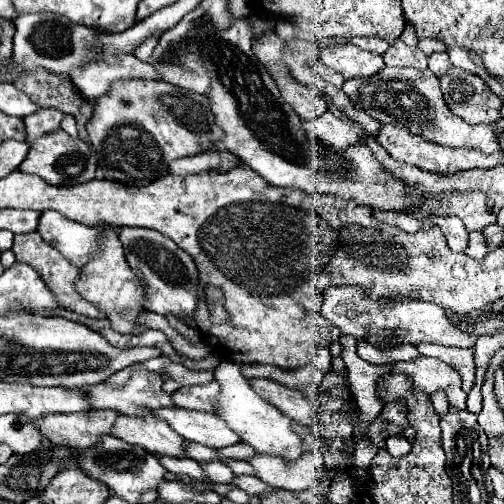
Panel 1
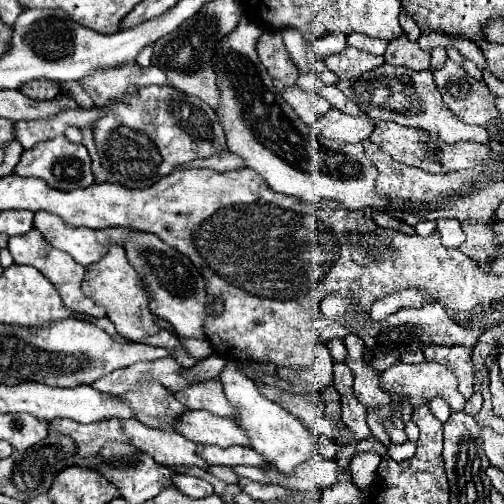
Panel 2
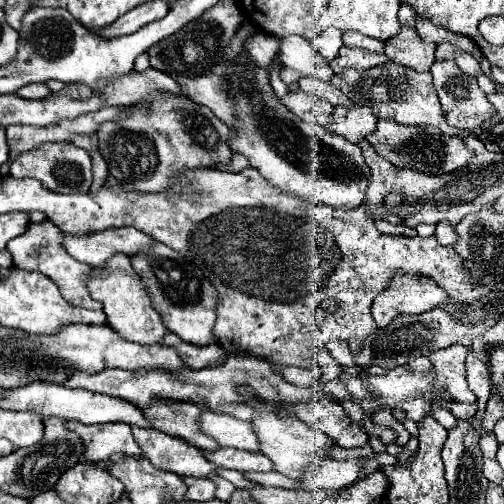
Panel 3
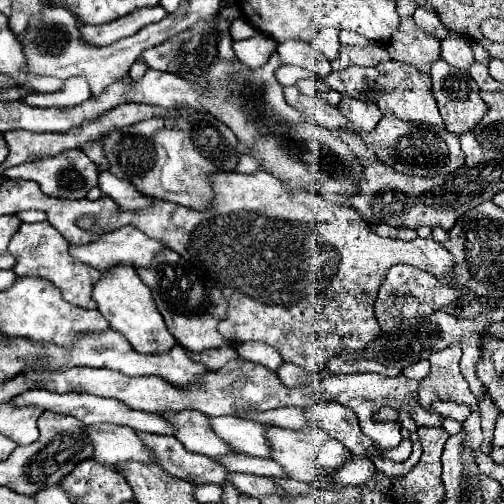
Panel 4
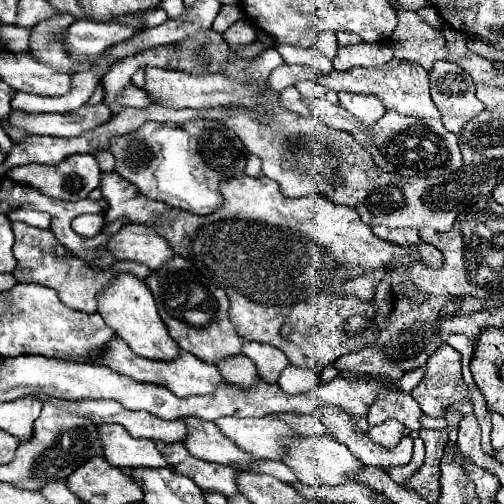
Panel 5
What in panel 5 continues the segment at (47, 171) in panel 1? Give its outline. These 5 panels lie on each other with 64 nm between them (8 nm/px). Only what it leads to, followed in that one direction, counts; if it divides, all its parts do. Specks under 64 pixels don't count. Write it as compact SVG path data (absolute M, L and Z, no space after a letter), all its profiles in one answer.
M92 154L84 156L68 156L68 160L62 160L56 166L40 166L40 164L28 164L28 166L18 166L12 168L10 172L12 180L20 182L20 184L28 184L36 190L40 190L42 194L50 196L50 198L60 198L60 200L82 200L86 198L94 188L100 186L102 180L102 170L96 162L96 158Z

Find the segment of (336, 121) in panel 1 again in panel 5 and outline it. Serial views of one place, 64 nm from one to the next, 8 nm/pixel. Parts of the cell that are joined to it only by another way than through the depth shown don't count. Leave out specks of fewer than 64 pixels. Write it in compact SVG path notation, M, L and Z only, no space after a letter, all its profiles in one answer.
M340 92L338 98L340 98L340 106L346 108L348 112L352 112L356 118L360 118L364 124L374 124L386 112L386 108L378 96Z

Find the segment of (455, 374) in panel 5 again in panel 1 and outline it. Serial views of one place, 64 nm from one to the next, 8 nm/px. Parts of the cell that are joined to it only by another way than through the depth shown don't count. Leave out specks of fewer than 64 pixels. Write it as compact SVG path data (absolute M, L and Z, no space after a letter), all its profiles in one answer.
M418 344L416 346L420 350L422 356L432 356L438 358L442 362L446 362L448 366L456 368L456 372L462 376L462 388L464 392L472 390L474 384L474 350L468 348L446 348L446 346L438 346L438 344Z

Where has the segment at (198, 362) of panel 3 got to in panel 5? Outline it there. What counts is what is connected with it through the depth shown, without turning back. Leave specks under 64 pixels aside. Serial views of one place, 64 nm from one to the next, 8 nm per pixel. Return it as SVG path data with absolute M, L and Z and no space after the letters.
M238 356L238 358L232 360L232 362L224 360L218 368L220 368L222 376L226 376L232 384L236 384L236 386L240 386L240 388L244 388L244 390L252 388L252 386L258 382L256 366L254 366L254 362L252 362L250 358L246 358L246 356Z

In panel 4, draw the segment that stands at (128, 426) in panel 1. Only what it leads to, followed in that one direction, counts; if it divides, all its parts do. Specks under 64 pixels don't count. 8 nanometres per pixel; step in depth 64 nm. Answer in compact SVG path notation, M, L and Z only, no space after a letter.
M138 434L138 436L154 450L156 464L160 464L172 476L188 480L196 486L212 482L224 488L226 484L230 484L226 466L222 466L212 458L188 452L174 436L156 436L156 434Z

